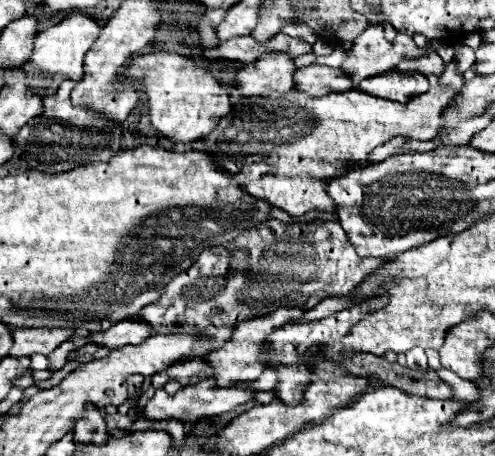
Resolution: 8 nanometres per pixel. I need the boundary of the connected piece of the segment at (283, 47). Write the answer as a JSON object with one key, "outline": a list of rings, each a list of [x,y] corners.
{"outline":[[[278,33],[272,37],[272,51],[280,51],[280,53],[286,53],[292,59],[296,59],[298,55],[312,53],[312,45],[304,39],[296,39],[296,37],[288,37],[288,35]]]}

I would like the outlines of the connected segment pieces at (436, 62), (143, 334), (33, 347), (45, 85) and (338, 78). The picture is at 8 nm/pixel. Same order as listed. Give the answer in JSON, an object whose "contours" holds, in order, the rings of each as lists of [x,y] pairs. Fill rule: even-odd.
{"contours":[[[[430,53],[430,55],[424,55],[416,61],[404,61],[396,67],[398,71],[424,71],[424,75],[442,75],[444,71],[444,61],[440,59],[438,53]]],[[[128,317],[120,323],[116,323],[112,329],[102,331],[102,333],[94,333],[92,341],[98,345],[104,345],[108,349],[118,349],[122,345],[130,345],[130,343],[142,343],[148,335],[154,333],[154,327],[138,317]]],[[[14,329],[14,347],[10,349],[12,357],[30,357],[34,353],[50,355],[62,341],[72,337],[70,329]]],[[[72,11],[70,15],[62,17],[60,23],[48,27],[46,31],[40,31],[34,39],[34,53],[28,59],[28,63],[24,63],[24,71],[28,75],[26,87],[28,89],[32,87],[32,91],[40,95],[50,95],[60,87],[64,79],[80,81],[84,75],[82,73],[84,53],[92,47],[98,35],[100,35],[100,23],[80,11]],[[42,89],[48,89],[48,91],[42,91]]],[[[310,65],[296,71],[296,87],[308,95],[320,97],[330,91],[350,91],[352,79],[344,75],[344,69],[332,69],[324,65]]]]}

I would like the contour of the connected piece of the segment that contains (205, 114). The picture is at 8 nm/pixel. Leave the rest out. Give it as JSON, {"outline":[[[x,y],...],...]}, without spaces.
{"outline":[[[170,51],[136,55],[132,63],[122,71],[120,81],[140,83],[144,87],[150,101],[150,121],[154,129],[174,143],[188,145],[200,137],[206,137],[220,123],[220,119],[232,111],[228,87],[186,55]]]}

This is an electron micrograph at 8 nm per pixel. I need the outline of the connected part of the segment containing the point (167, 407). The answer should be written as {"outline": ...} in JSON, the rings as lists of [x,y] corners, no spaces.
{"outline":[[[266,367],[264,369],[266,375],[262,375],[260,379],[252,382],[236,383],[232,387],[214,387],[216,381],[212,377],[206,377],[202,381],[198,381],[196,385],[188,385],[184,389],[180,389],[176,395],[168,397],[168,393],[164,389],[158,389],[154,393],[154,397],[148,401],[146,405],[146,417],[152,419],[168,419],[168,417],[176,417],[182,419],[186,425],[196,423],[200,417],[218,417],[224,415],[228,411],[232,411],[238,405],[244,405],[248,401],[254,399],[256,392],[272,391],[278,385],[278,371],[274,367]]]}

